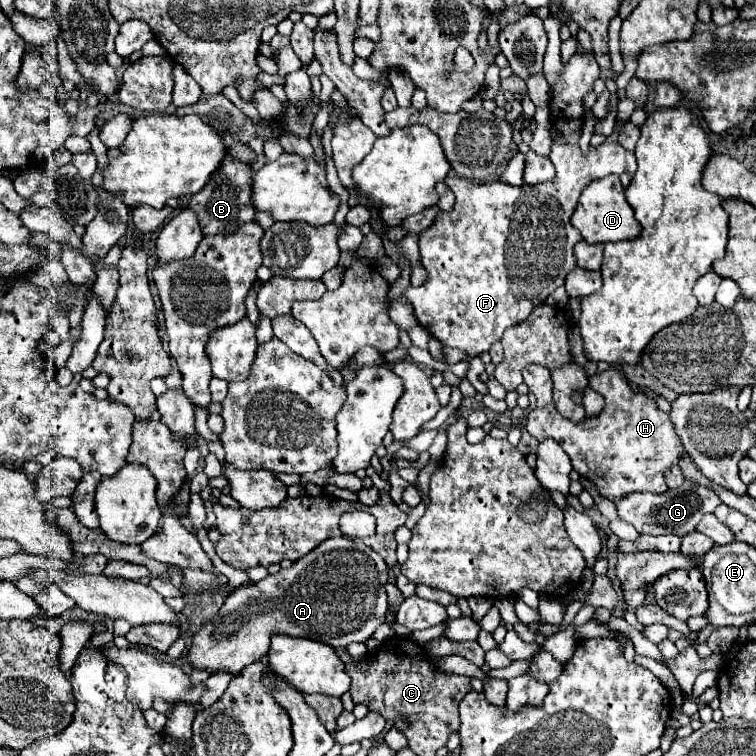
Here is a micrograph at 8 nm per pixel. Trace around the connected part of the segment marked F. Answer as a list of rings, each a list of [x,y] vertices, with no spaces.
[[[557,31],[549,33],[549,45],[545,53],[543,73],[551,87],[549,109],[553,117],[553,129],[557,129],[561,135],[559,141],[553,141],[551,153],[549,153],[557,169],[555,179],[539,185],[511,187],[501,181],[477,183],[477,181],[469,181],[449,173],[445,183],[455,193],[455,199],[457,199],[455,209],[451,213],[439,213],[435,225],[419,234],[419,253],[421,264],[427,271],[427,279],[419,287],[409,287],[405,291],[405,299],[413,305],[419,325],[423,325],[443,345],[465,351],[467,357],[477,357],[483,351],[489,351],[493,343],[501,341],[507,327],[513,327],[525,321],[531,315],[531,311],[551,295],[551,291],[555,291],[565,283],[565,275],[577,263],[573,255],[573,247],[575,243],[581,241],[579,231],[571,225],[569,219],[587,183],[591,183],[593,179],[601,179],[609,173],[615,173],[619,175],[621,183],[627,187],[635,175],[635,169],[637,169],[635,155],[623,149],[619,143],[601,143],[597,147],[589,147],[587,155],[579,147],[583,115],[585,115],[583,97],[593,89],[593,83],[599,77],[599,65],[593,57],[589,33],[577,31],[577,41],[581,51],[577,51],[567,61],[567,65],[561,63],[561,53],[559,53],[561,39],[557,39]]]

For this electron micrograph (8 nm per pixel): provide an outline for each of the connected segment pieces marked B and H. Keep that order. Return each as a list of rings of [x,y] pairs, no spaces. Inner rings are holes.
[[[225,159],[223,167],[213,171],[213,179],[209,179],[203,191],[193,195],[189,201],[189,207],[197,211],[205,235],[231,233],[239,225],[255,217],[253,205],[249,203],[249,187],[251,187],[251,167],[247,163],[237,163],[237,159],[229,159],[229,161]]]
[[[529,365],[523,371],[523,379],[537,399],[537,407],[527,417],[527,431],[537,441],[543,441],[547,437],[555,439],[571,457],[573,469],[581,477],[587,477],[603,497],[619,501],[627,493],[663,493],[667,489],[665,471],[679,463],[683,445],[673,431],[669,415],[659,411],[649,397],[633,393],[633,399],[629,399],[629,385],[623,373],[619,373],[617,369],[607,369],[603,373],[595,373],[589,379],[591,389],[603,395],[605,409],[601,411],[601,415],[587,417],[581,423],[559,417],[553,403],[551,377],[545,367]]]

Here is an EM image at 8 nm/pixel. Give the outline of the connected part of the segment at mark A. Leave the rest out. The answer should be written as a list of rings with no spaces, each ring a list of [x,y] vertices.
[[[349,537],[327,539],[327,543],[321,543],[289,569],[235,589],[221,609],[193,635],[187,661],[193,669],[203,669],[209,675],[227,671],[237,677],[241,669],[267,655],[269,639],[277,633],[315,639],[331,647],[367,641],[379,625],[387,623],[387,577],[387,565],[369,547],[361,545],[357,549]]]

